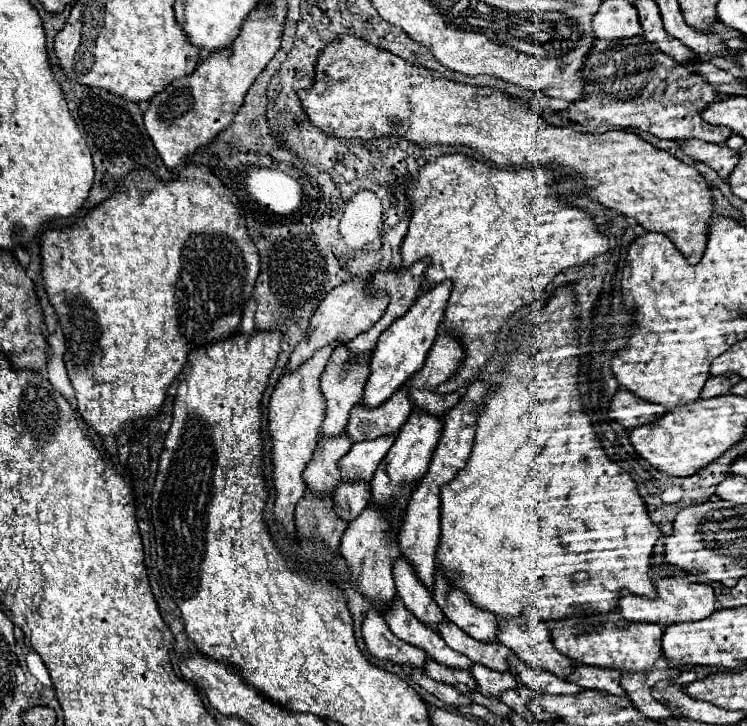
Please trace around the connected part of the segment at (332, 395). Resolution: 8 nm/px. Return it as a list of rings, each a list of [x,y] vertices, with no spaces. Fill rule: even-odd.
[[[340,345],[340,349],[334,349],[320,377],[320,391],[326,401],[326,417],[318,431],[320,437],[340,437],[350,409],[360,403],[360,389],[364,389],[368,365],[360,365],[356,373],[344,373],[344,361],[348,361],[348,347]]]

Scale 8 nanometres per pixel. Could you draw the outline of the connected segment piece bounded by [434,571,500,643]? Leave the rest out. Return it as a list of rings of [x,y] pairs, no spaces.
[[[442,571],[436,573],[434,601],[438,603],[438,607],[442,609],[442,613],[446,615],[448,621],[458,625],[464,633],[468,633],[476,641],[482,641],[482,643],[494,643],[496,641],[498,631],[500,631],[498,619],[492,613],[480,611],[478,607],[474,607],[462,591],[452,589],[444,581]]]

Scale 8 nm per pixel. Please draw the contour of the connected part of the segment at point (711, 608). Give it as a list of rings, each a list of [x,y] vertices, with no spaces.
[[[662,581],[656,585],[658,597],[646,599],[632,595],[628,591],[620,593],[620,613],[626,621],[632,623],[656,623],[660,627],[668,627],[674,623],[686,623],[686,621],[700,621],[710,617],[716,611],[716,595],[714,589],[708,583],[686,583],[686,581]]]

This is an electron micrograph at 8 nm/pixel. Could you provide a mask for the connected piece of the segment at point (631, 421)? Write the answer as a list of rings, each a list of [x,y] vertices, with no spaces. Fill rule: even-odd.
[[[618,389],[616,395],[610,399],[608,417],[624,425],[626,429],[634,429],[634,427],[646,425],[648,421],[656,421],[656,417],[660,417],[660,413],[666,413],[666,411],[668,407],[664,405],[638,399],[634,393],[626,389]]]

